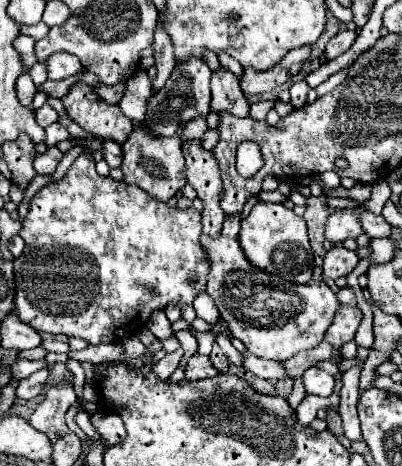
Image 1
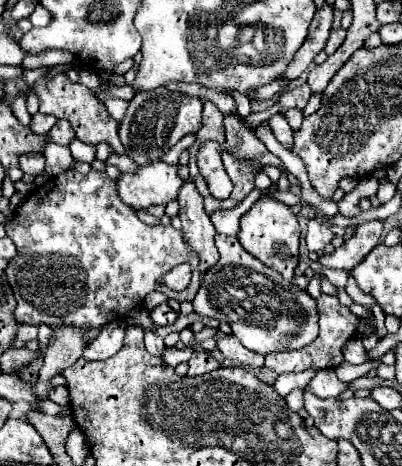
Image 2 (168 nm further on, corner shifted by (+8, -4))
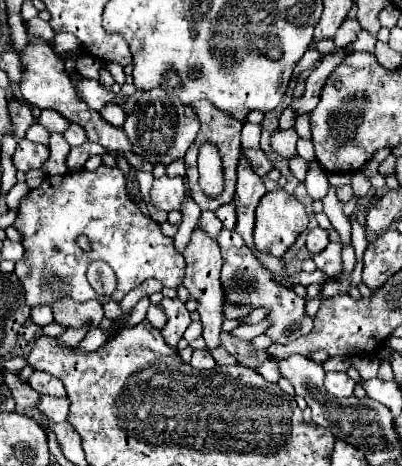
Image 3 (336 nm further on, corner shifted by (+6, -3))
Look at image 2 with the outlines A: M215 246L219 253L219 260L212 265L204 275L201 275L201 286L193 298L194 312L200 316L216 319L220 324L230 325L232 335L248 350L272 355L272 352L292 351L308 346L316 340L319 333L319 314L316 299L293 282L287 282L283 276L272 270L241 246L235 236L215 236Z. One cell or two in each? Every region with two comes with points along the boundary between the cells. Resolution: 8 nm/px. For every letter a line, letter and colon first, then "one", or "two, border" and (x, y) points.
A: one

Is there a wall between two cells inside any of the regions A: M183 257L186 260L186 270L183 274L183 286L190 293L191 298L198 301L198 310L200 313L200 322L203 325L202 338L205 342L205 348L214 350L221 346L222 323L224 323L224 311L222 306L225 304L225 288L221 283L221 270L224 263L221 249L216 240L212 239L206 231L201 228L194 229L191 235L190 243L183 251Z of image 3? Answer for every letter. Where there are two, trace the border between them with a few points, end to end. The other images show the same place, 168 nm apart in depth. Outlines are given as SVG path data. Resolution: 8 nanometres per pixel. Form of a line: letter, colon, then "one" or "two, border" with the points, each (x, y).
A: one

